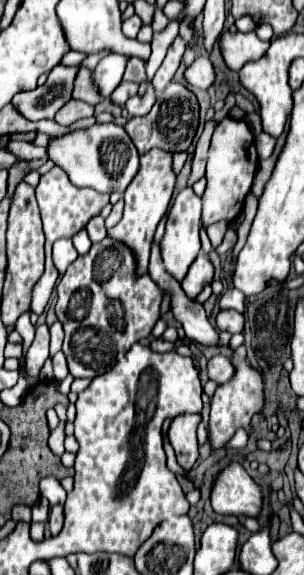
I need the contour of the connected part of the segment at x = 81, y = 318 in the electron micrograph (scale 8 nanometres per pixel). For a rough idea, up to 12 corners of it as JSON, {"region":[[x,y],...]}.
{"region":[[105,236],[57,284],[69,374],[115,366],[163,290]]}

